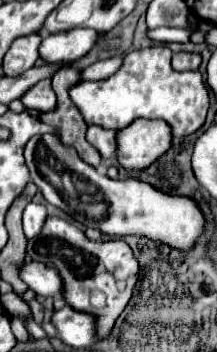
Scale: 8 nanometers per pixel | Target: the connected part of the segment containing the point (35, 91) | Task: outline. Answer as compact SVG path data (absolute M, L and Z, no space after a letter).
M39 80L21 96L21 102L25 108L37 110L37 112L49 112L55 106L55 92L51 88L51 80Z

